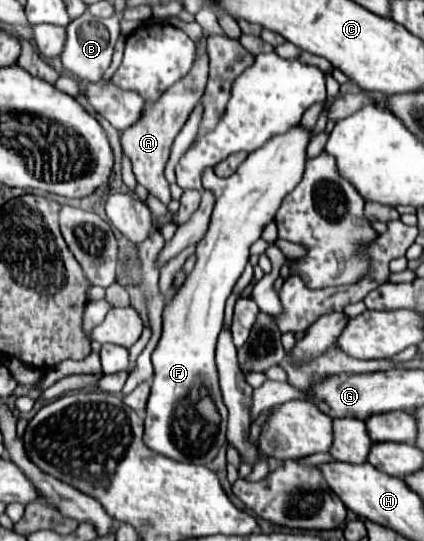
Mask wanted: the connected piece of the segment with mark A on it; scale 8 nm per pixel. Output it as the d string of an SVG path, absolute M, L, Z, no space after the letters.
M204 33L196 41L196 59L194 59L194 67L190 69L190 75L186 75L186 79L180 79L178 83L168 87L162 93L162 99L158 99L158 103L144 103L142 119L134 123L134 127L122 133L122 149L132 161L136 181L144 185L152 195L156 195L162 203L170 203L172 199L168 181L164 177L164 165L168 161L170 147L174 143L174 137L180 133L186 119L190 117L192 109L200 101L206 87L206 79L208 79L208 55L206 55L206 33Z

